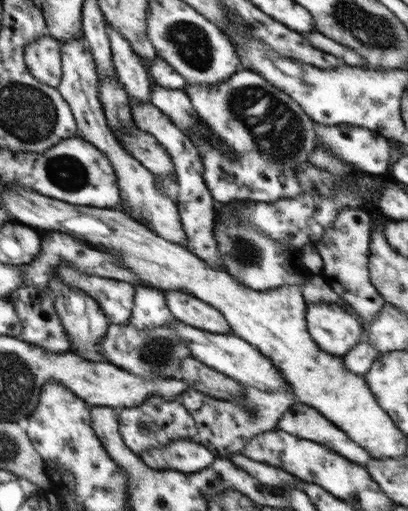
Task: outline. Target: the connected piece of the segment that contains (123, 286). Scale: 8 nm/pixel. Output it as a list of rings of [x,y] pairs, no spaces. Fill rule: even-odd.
[[[64,264],[57,272],[68,286],[72,286],[72,290],[82,290],[95,298],[110,324],[125,324],[131,319],[135,309],[136,286],[114,278],[88,275],[72,264]]]

